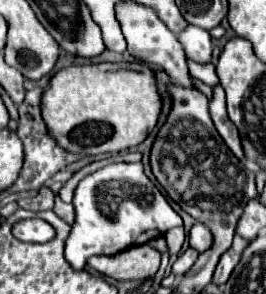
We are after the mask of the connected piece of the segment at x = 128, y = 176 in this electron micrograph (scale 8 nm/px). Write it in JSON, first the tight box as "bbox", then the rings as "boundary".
{"bbox":[66,162,182,270],"boundary":[[[116,162],[92,172],[78,184],[72,204],[76,222],[66,240],[66,260],[78,270],[84,268],[90,256],[112,256],[164,236],[174,226],[182,226],[182,218],[144,174],[142,162]]]}

